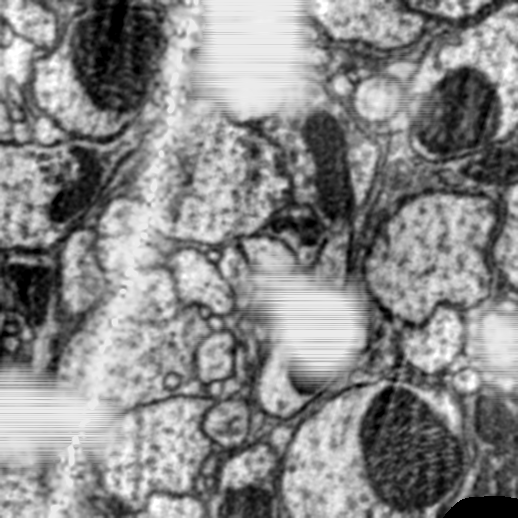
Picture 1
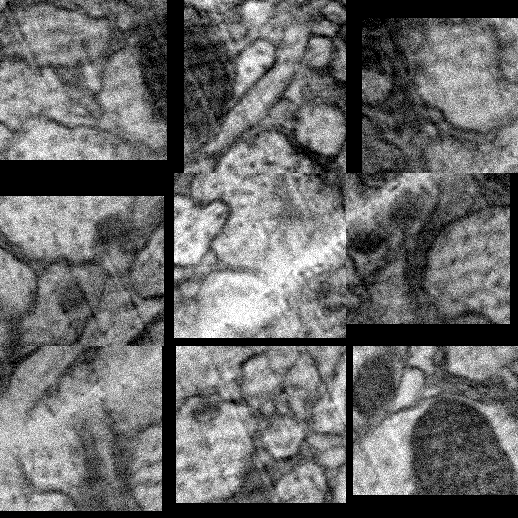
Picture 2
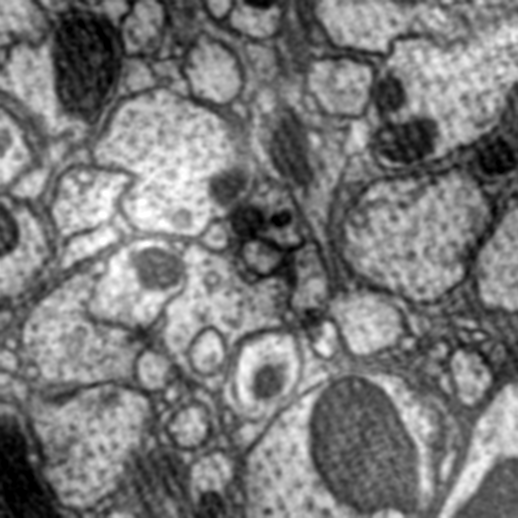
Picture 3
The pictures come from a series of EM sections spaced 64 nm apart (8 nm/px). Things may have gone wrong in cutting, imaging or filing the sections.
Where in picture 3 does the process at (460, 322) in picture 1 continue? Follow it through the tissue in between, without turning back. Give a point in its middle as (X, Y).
(368, 324)

